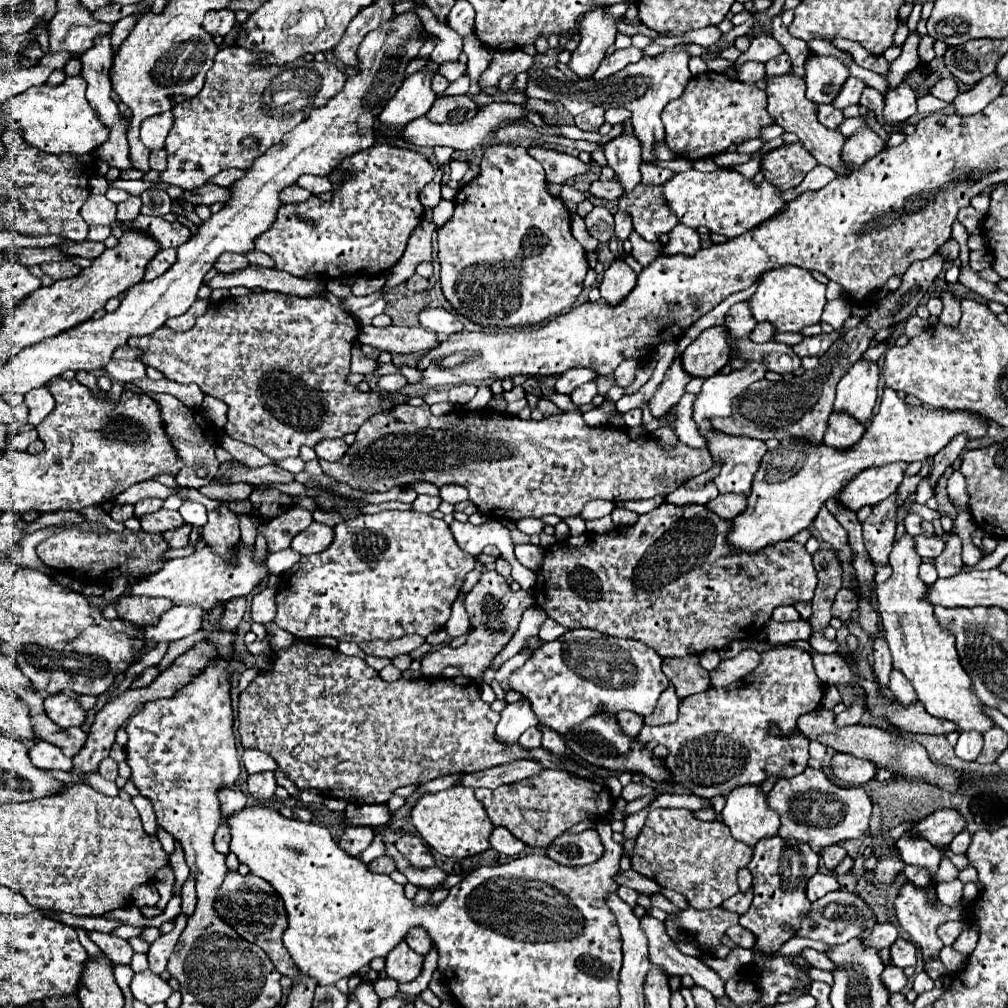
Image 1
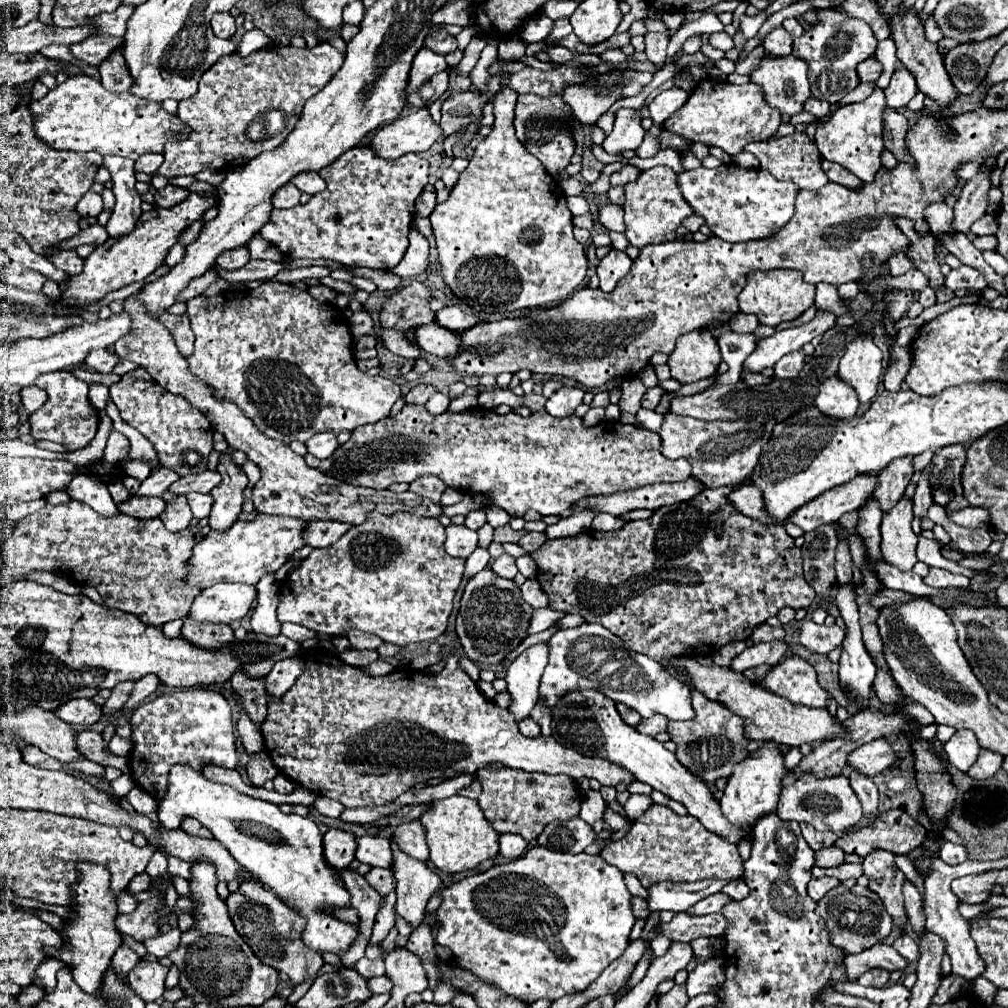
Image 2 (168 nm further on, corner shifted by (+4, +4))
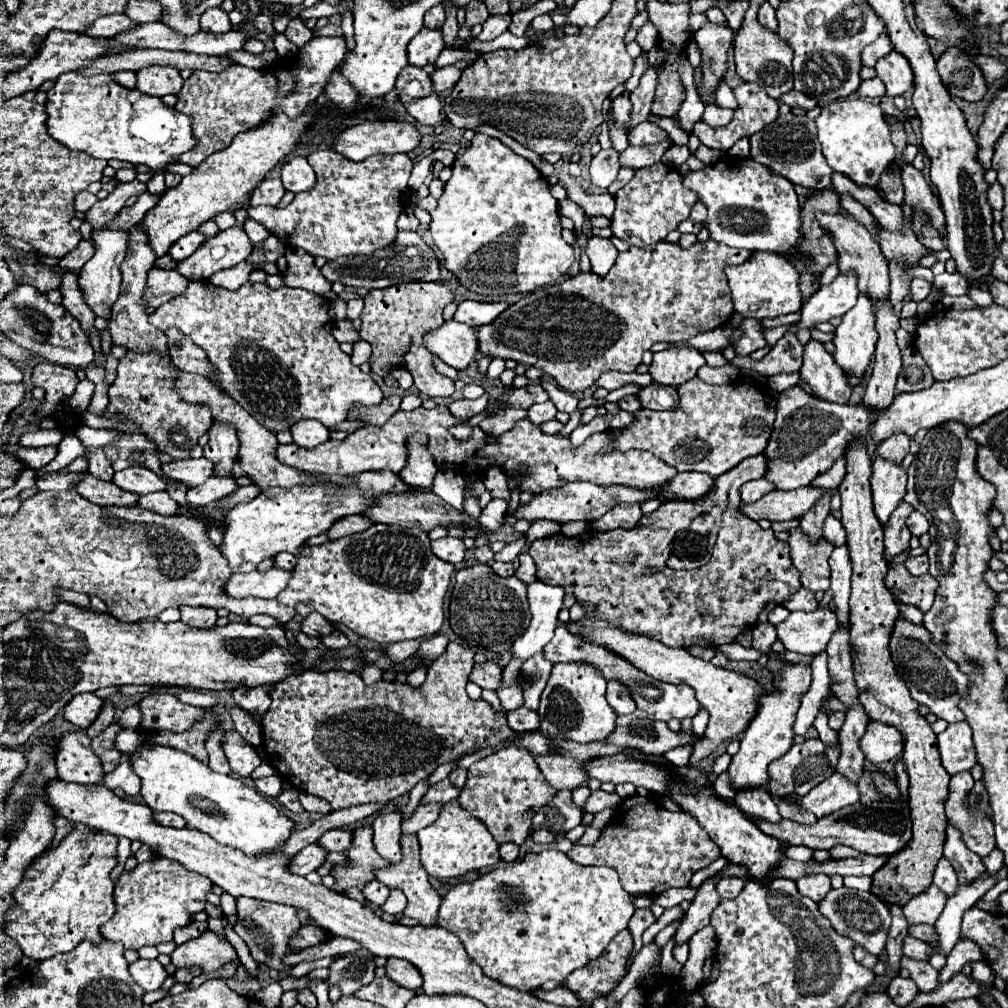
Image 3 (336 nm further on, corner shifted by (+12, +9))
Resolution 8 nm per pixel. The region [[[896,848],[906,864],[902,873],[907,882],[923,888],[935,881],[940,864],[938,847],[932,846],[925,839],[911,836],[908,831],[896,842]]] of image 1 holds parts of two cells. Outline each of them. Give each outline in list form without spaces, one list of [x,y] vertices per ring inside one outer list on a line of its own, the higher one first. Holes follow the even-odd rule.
[[[908,831],[896,842],[896,848],[906,866],[915,866],[927,871],[929,878],[935,881],[940,864],[938,847],[932,846],[925,839],[911,836]]]
[[[906,866],[902,873],[907,882],[917,888],[926,887],[926,885],[933,882],[933,880],[929,878],[927,871],[920,870],[919,867]]]

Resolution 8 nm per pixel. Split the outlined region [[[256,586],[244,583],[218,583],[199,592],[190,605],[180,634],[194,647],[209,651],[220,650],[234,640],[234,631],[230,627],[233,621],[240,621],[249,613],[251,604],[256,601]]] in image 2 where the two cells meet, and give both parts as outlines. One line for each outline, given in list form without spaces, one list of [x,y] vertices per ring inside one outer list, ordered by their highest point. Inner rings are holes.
[[[218,583],[199,592],[190,605],[186,618],[199,623],[240,621],[256,601],[256,586],[244,583]]]
[[[186,618],[180,634],[194,647],[209,651],[220,650],[234,640],[234,631],[229,624],[199,623]]]

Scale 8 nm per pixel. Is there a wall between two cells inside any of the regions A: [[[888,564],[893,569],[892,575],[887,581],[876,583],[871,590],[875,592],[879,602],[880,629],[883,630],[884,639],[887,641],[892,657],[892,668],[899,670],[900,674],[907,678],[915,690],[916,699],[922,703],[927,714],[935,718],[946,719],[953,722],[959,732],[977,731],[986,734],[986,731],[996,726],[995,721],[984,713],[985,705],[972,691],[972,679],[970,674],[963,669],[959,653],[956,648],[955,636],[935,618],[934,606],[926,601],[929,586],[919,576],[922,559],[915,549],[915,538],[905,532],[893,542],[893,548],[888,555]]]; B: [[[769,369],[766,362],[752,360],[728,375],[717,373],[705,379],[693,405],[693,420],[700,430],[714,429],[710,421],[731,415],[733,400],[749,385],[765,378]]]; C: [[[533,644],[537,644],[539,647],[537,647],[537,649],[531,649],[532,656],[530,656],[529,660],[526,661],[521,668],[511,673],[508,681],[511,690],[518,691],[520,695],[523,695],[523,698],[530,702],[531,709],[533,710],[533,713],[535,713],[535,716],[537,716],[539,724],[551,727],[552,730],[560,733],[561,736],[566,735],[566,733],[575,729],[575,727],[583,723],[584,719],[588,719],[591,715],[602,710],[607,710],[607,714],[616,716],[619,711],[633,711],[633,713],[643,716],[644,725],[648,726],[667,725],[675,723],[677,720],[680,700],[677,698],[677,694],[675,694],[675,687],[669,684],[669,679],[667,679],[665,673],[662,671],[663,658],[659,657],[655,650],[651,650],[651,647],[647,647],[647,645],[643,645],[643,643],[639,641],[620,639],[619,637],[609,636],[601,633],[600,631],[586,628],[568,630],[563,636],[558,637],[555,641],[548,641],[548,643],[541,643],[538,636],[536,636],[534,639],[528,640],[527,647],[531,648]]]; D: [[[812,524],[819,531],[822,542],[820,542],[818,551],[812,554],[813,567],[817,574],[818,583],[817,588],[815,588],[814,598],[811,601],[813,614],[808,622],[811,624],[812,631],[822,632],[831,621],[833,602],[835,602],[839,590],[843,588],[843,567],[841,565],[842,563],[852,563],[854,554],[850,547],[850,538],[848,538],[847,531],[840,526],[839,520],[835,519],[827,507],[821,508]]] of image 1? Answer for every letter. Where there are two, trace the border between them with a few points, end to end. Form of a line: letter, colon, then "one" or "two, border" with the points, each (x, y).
A: one
B: one
C: two, border (669, 684), (656, 700), (654, 709), (644, 718)
D: two, border (822, 542), (825, 541), (842, 562)

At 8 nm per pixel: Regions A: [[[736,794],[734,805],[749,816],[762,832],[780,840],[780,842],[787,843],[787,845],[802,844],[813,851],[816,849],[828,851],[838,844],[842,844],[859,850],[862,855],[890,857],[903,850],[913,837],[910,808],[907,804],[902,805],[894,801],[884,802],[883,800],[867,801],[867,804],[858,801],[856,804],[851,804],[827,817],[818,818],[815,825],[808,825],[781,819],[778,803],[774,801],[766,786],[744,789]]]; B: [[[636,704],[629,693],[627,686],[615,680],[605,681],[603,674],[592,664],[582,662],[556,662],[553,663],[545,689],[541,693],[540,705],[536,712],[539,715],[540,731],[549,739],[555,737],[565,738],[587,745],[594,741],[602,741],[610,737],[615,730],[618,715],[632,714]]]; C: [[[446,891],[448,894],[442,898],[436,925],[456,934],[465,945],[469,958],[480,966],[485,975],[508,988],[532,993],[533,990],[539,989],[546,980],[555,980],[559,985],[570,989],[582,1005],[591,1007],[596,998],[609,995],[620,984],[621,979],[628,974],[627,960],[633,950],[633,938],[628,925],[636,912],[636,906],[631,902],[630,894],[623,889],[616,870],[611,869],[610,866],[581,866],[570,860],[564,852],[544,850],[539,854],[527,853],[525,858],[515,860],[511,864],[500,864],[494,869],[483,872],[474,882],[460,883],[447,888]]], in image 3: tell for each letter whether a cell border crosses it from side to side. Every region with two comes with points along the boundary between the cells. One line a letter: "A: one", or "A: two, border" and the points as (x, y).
A: two, border (750, 817), (757, 816), (774, 822), (782, 820)
B: two, border (606, 681), (606, 701), (618, 714)
C: two, border (627, 929), (621, 929), (594, 960), (574, 969), (565, 978), (564, 984)

